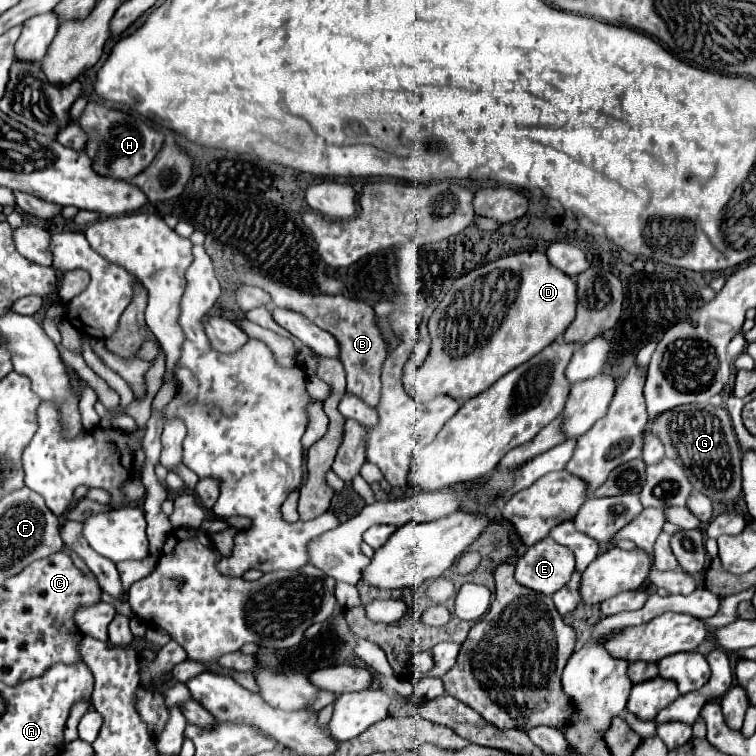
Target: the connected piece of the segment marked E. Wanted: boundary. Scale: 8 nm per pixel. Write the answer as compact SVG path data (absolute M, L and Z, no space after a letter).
M549 536L533 544L515 564L515 580L535 592L551 596L569 582L575 570L575 556L569 548Z

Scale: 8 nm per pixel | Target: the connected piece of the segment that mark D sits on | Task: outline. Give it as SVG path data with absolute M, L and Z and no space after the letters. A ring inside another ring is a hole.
M543 252L511 254L461 276L437 306L439 316L429 318L431 350L425 362L417 368L405 364L407 394L419 402L441 394L455 400L481 394L567 330L575 316L575 290L575 280L557 272Z

